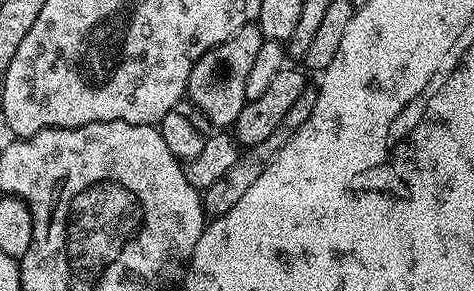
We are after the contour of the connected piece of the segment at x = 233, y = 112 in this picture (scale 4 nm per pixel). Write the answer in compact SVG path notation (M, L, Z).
M256 23L244 25L239 31L235 31L235 35L231 35L231 39L211 47L211 51L204 53L195 67L191 67L187 97L210 126L236 126L246 103L247 75L251 71L251 63L255 63L255 55L259 55L259 47L263 47L265 41Z

